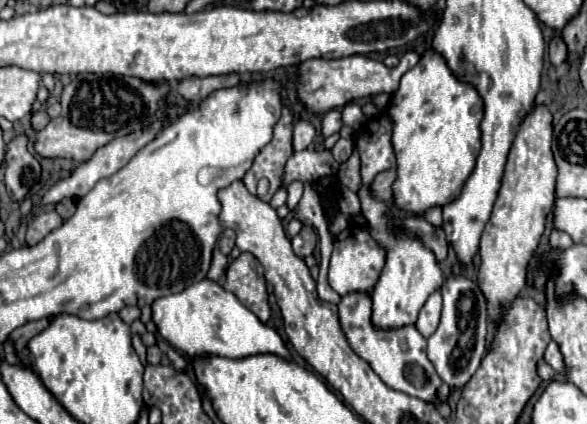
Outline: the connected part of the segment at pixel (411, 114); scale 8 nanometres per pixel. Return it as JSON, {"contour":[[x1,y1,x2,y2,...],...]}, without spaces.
{"contour":[[428,49,416,66,416,72,402,75,400,89,390,101,390,115,394,121,392,145,398,159,394,201,400,209,422,215,430,207,452,201,472,173,476,153,480,153,484,101,472,83,454,75,438,51]]}

